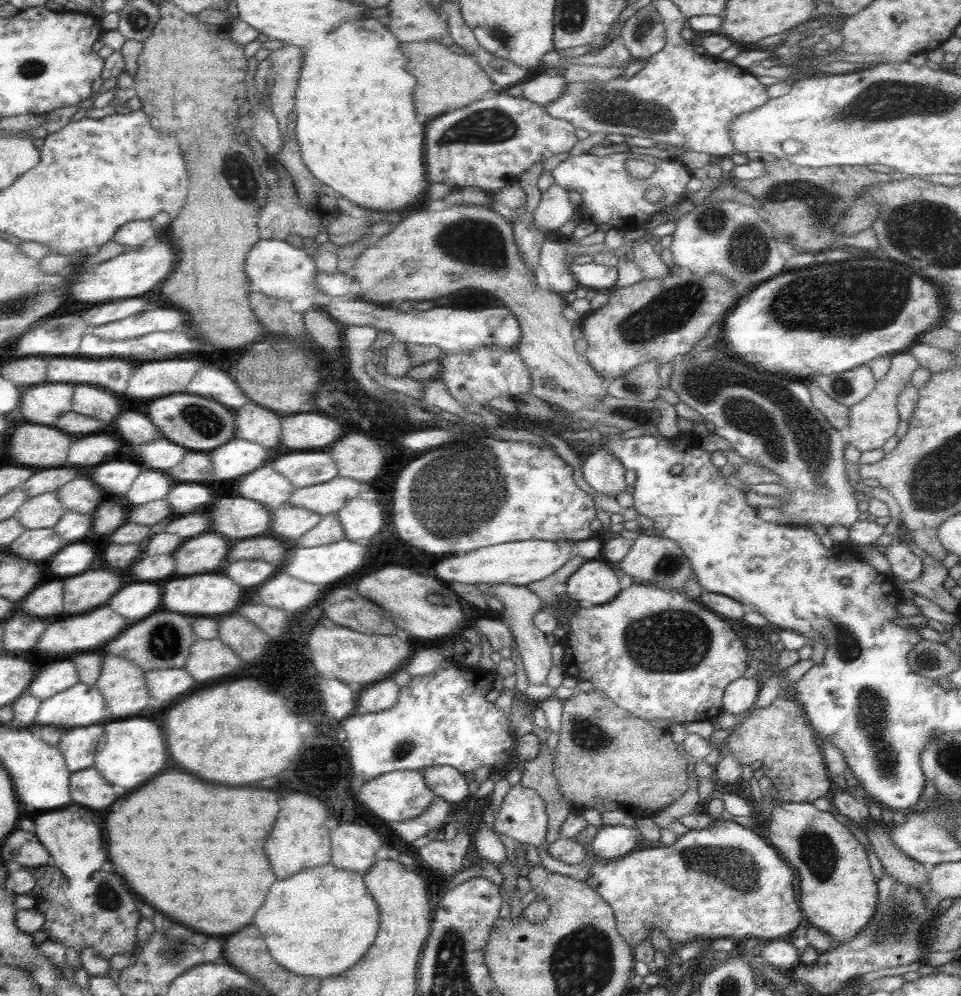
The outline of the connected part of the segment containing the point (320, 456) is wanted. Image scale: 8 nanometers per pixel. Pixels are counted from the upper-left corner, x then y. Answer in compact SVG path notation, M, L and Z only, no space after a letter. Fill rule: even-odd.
M295 452L275 458L273 470L283 475L295 489L323 484L337 474L328 452Z

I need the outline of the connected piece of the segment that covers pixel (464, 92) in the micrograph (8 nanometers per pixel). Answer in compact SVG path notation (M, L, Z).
M433 41L403 42L399 44L398 50L407 60L405 70L415 78L413 106L417 114L433 118L445 114L447 110L467 106L492 93L491 80L469 55L453 54L445 46Z

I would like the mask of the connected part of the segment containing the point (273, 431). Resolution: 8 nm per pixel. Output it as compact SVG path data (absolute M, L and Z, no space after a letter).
M250 401L241 408L233 410L233 416L235 439L255 443L263 448L273 448L279 444L281 418L284 416L275 414Z

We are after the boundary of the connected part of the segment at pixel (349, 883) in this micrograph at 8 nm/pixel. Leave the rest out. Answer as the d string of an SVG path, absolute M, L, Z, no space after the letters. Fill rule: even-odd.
M327 863L296 872L285 880L277 880L269 888L263 906L259 906L251 922L263 936L269 956L293 974L315 976L319 979L337 976L349 970L357 960L361 960L365 950L375 941L378 930L378 907L367 894L361 876L360 873L338 870Z

